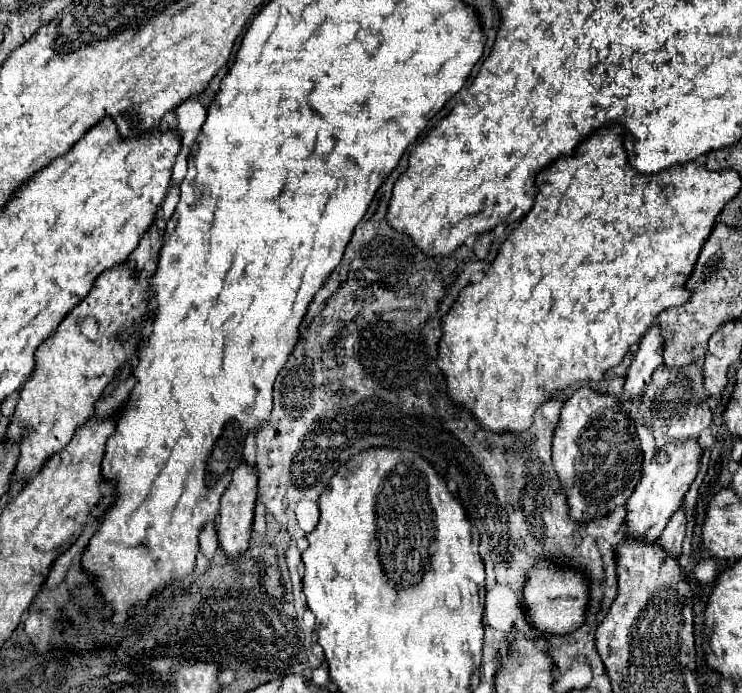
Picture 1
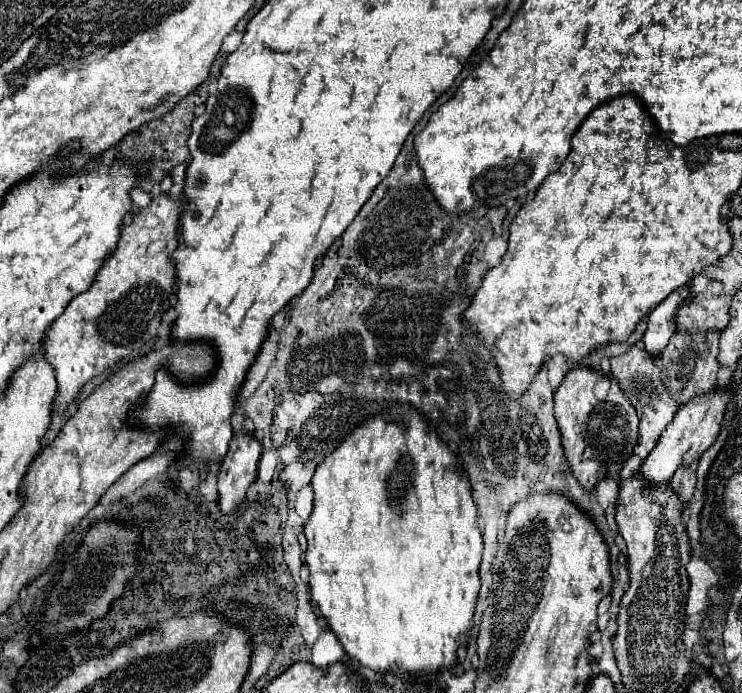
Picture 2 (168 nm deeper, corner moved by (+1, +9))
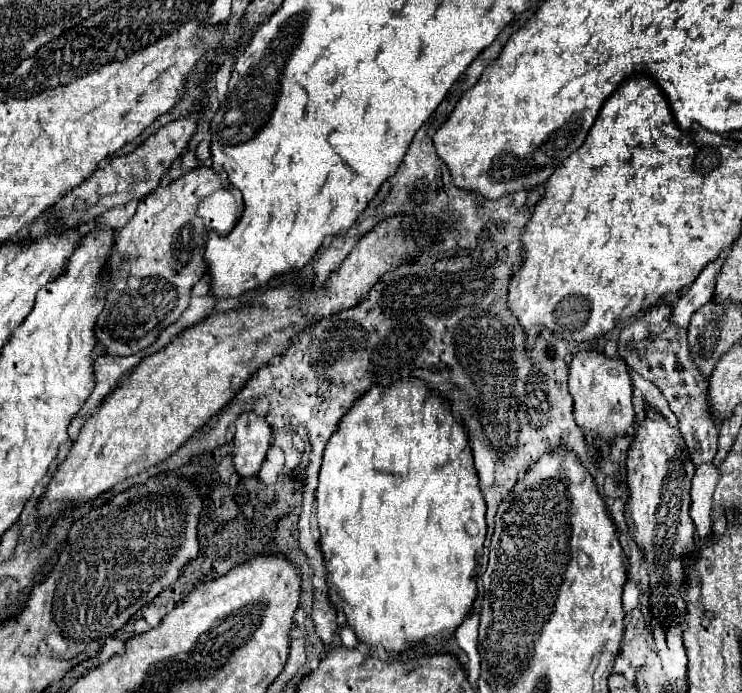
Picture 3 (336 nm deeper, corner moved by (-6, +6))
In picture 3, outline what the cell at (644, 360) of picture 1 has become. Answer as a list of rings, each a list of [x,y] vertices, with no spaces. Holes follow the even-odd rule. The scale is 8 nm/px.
[[[713,261],[709,263],[701,275],[695,279],[695,283],[673,303],[671,307],[671,315],[669,315],[669,323],[675,329],[687,329],[691,315],[705,305],[705,301],[709,301],[713,297],[713,289],[715,289],[715,275],[721,269],[721,261]]]

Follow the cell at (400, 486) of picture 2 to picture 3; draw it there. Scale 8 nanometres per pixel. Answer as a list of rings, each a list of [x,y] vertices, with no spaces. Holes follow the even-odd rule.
[[[407,379],[407,381],[397,381],[383,389],[371,387],[355,403],[355,407],[341,419],[339,429],[329,439],[329,445],[325,447],[325,455],[323,455],[319,487],[317,487],[317,519],[319,519],[319,531],[321,531],[319,545],[325,557],[331,605],[343,611],[347,619],[345,621],[347,627],[351,627],[357,639],[365,643],[367,647],[377,649],[377,645],[383,645],[387,653],[401,653],[409,645],[425,641],[429,637],[449,639],[455,633],[455,629],[467,619],[467,615],[473,611],[473,603],[477,599],[477,569],[479,559],[483,555],[487,533],[485,501],[479,489],[473,455],[471,455],[469,441],[463,427],[451,417],[445,401],[435,391],[425,387],[421,381]]]

